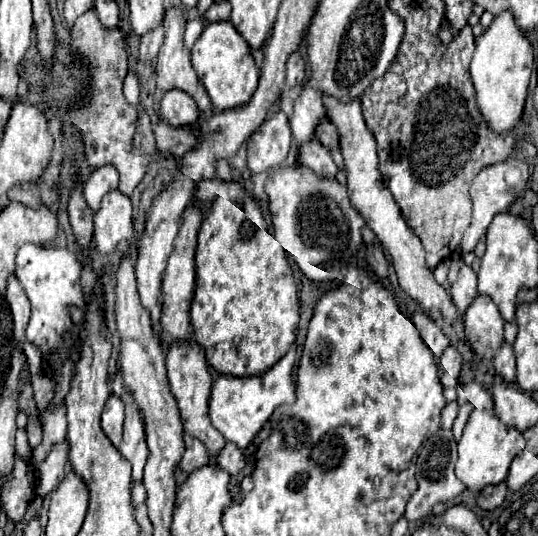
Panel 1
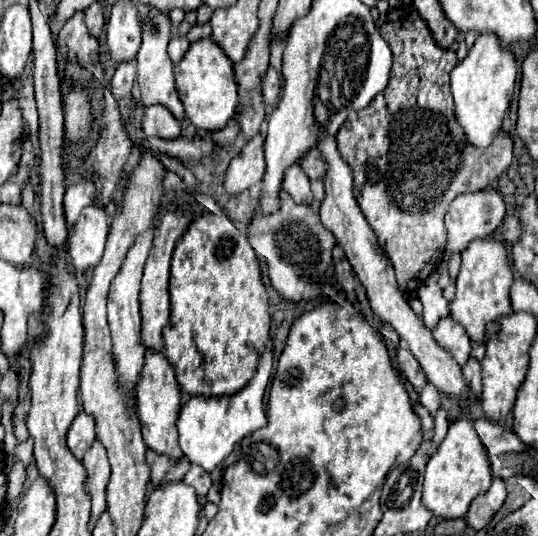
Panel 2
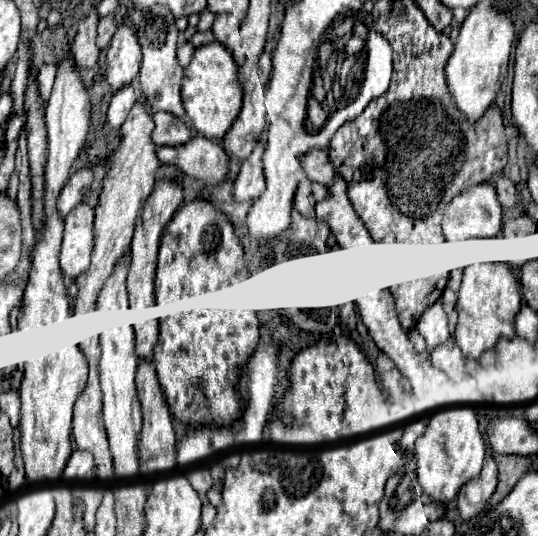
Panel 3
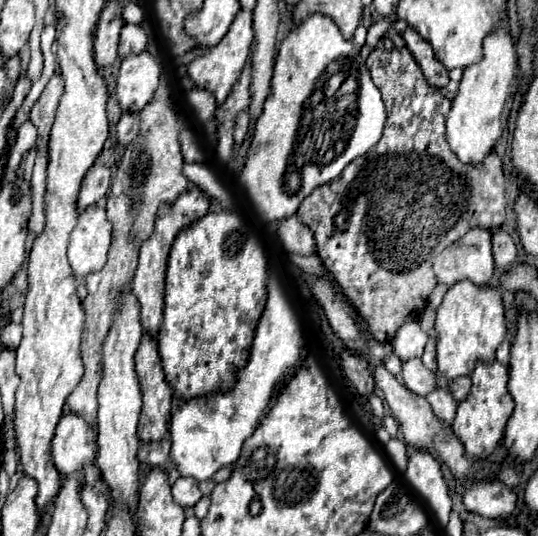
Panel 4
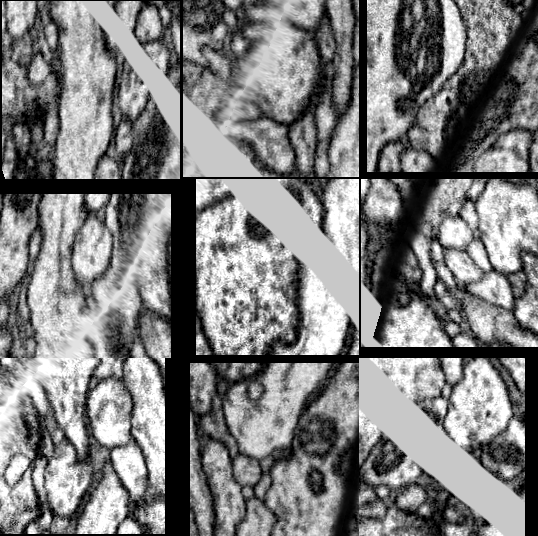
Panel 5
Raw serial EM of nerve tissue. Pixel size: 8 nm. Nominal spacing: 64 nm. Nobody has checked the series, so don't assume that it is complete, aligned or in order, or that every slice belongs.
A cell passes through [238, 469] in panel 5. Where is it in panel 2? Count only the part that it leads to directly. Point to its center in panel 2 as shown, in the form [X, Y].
[197, 479]

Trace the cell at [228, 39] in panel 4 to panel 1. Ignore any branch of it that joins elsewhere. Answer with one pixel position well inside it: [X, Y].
[254, 11]

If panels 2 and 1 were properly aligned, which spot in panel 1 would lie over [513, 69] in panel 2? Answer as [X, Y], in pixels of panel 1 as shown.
[530, 41]

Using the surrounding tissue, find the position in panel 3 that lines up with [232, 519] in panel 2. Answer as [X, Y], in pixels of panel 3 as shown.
[234, 519]

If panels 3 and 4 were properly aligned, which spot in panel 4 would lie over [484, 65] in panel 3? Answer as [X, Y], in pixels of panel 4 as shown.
[485, 125]

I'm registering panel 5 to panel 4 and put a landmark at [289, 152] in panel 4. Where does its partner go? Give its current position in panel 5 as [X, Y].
[391, 66]

